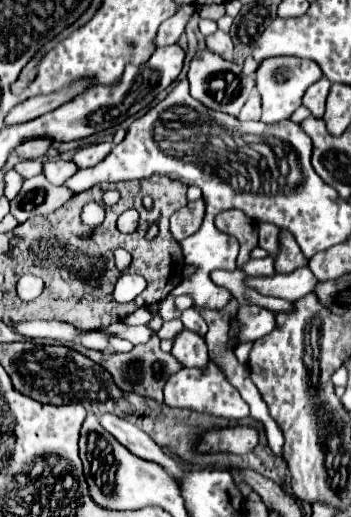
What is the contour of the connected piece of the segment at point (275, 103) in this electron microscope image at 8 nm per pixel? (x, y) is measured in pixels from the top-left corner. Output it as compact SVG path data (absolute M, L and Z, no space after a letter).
M276 56L266 58L260 68L256 70L256 86L262 96L262 122L272 124L290 118L290 114L300 106L300 98L312 86L322 78L322 70L314 60L296 58L296 56Z

